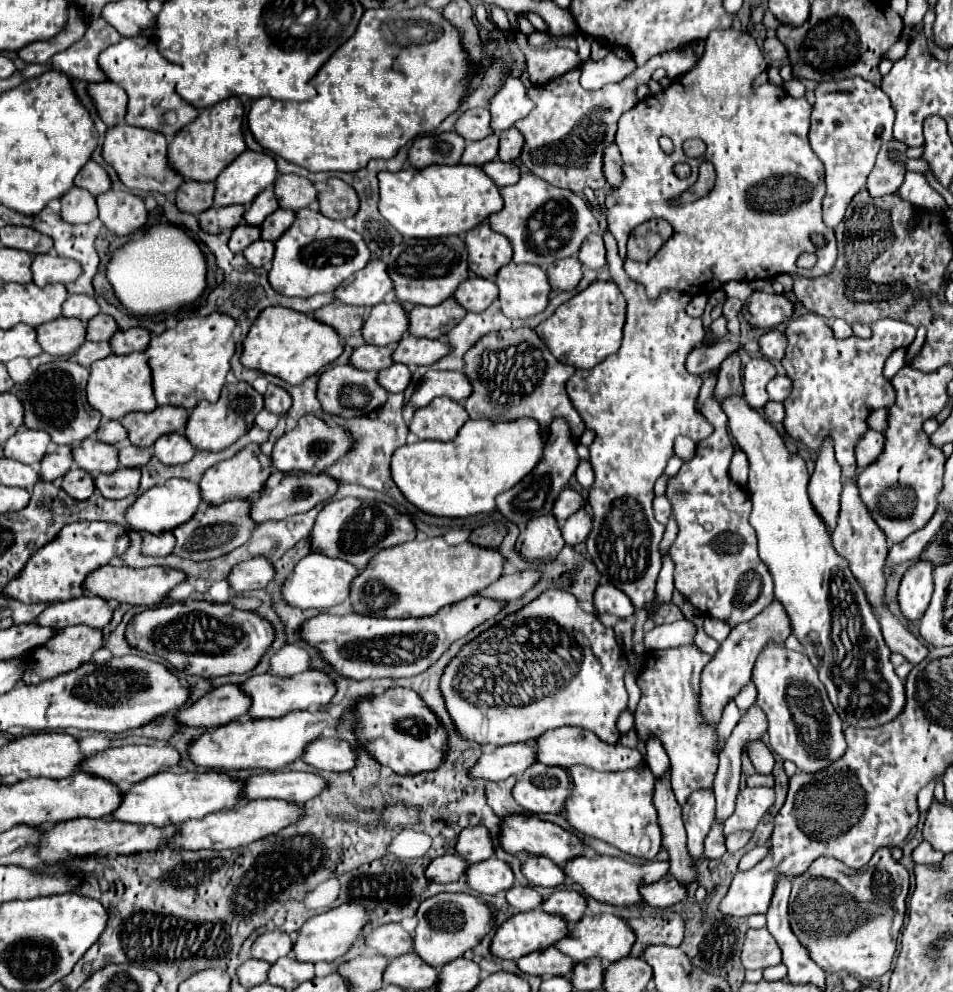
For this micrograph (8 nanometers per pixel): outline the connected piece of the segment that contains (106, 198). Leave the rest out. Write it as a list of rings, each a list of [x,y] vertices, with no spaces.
[[[109,189],[97,197],[99,219],[115,235],[129,235],[147,223],[147,209],[139,195]]]

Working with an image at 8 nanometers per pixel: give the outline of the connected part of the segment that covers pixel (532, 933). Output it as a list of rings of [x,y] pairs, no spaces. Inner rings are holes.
[[[537,907],[533,911],[515,913],[513,917],[509,917],[493,935],[491,951],[495,957],[501,957],[501,959],[521,959],[523,955],[529,955],[533,951],[541,951],[541,949],[555,945],[557,939],[563,939],[565,935],[569,935],[567,921],[557,915],[545,913],[545,911],[541,911],[541,907]]]

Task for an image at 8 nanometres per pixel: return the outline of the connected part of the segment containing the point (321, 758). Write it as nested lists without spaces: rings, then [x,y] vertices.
[[[321,737],[307,745],[303,761],[321,771],[351,771],[357,763],[357,751],[343,739]]]

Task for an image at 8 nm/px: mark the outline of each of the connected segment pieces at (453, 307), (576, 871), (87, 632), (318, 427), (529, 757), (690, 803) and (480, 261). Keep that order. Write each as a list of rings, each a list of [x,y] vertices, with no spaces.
[[[449,297],[445,303],[435,307],[415,305],[409,313],[409,333],[427,339],[445,337],[465,317],[465,313],[467,311],[455,297]]]
[[[599,855],[595,859],[577,857],[577,859],[569,861],[563,871],[569,877],[573,877],[589,897],[609,903],[609,905],[617,905],[617,907],[631,907],[631,905],[643,901],[639,887],[645,883],[657,883],[667,873],[667,869],[669,869],[669,863],[661,863],[661,861],[649,861],[645,865],[631,865],[623,859]]]
[[[73,625],[73,627],[65,627],[61,631],[57,631],[57,635],[47,641],[43,647],[37,647],[33,653],[31,653],[31,667],[29,671],[25,673],[25,679],[23,683],[35,683],[35,677],[39,681],[45,681],[45,679],[51,679],[51,677],[57,677],[65,671],[73,671],[77,669],[79,665],[91,661],[93,653],[97,649],[101,649],[105,645],[105,635],[101,629],[93,629],[93,627],[85,627],[85,625]]]
[[[303,415],[297,421],[297,427],[287,431],[273,447],[271,459],[277,471],[309,471],[309,473],[321,473],[329,469],[337,459],[347,455],[353,449],[353,435],[345,431],[341,425],[329,425],[323,419],[315,415]]]
[[[513,743],[487,751],[479,757],[477,765],[469,771],[471,777],[487,781],[503,781],[511,775],[521,777],[527,767],[537,763],[535,743]]]
[[[700,789],[689,795],[683,807],[683,823],[687,829],[687,849],[695,859],[703,857],[703,843],[715,819],[715,796],[709,789]]]
[[[481,223],[473,227],[465,235],[465,245],[469,251],[469,269],[471,273],[491,279],[497,271],[507,265],[513,257],[513,249],[509,247],[509,239],[501,233],[495,233],[489,223]]]

